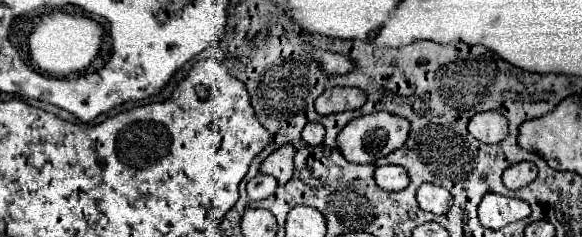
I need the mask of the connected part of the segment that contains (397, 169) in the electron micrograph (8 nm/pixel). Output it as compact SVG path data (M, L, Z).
M380 166L374 172L374 180L382 190L404 190L410 182L402 166Z

